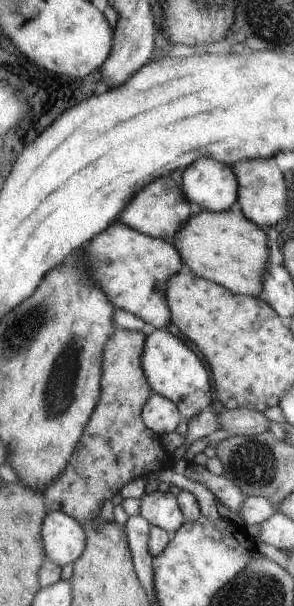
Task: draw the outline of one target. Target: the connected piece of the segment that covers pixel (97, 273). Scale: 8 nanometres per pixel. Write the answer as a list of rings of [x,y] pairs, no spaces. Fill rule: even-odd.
[[[119,220],[111,222],[94,237],[87,242],[85,251],[90,279],[101,287],[113,307],[131,311],[139,319],[146,320],[152,329],[164,328],[170,321],[166,283],[184,268],[174,245],[135,231]]]

